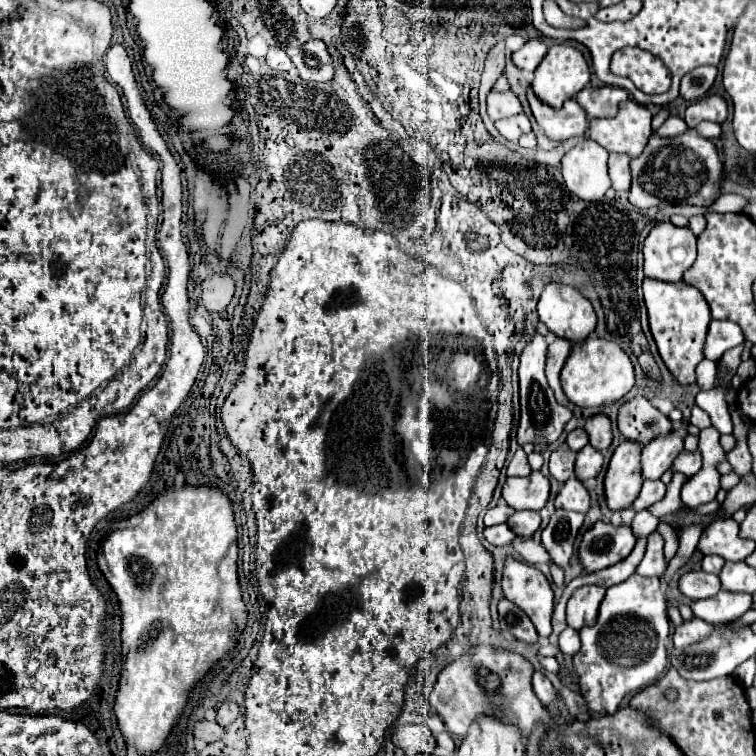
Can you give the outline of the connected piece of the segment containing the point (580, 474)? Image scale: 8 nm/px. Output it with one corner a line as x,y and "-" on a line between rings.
586,445
582,451
576,455
576,477
580,481
586,481
590,477
596,477
602,469
602,453
590,445

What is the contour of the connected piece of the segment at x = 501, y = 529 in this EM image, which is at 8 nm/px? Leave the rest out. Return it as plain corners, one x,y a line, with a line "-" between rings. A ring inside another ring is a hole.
502,523
502,525
486,527
486,529
484,529
484,537
486,537
486,541
492,543
492,545
510,545
516,535
510,531
510,527
508,527
506,523

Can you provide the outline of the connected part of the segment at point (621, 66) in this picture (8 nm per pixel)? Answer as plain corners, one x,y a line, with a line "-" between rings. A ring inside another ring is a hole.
624,47
622,51
614,53
610,71
618,77
628,77
638,87
638,79
650,79
650,75
664,75
664,63
648,51

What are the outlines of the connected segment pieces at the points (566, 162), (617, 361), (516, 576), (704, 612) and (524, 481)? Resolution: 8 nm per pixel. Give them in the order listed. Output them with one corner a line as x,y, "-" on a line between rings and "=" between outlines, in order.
586,139
562,157
562,171
568,191
582,201
600,201
612,187
608,177
608,151
=
590,335
586,341
576,343
570,351
570,357
566,359
564,369
562,369
562,389
564,389
566,397
578,407
600,407
600,405
616,403
632,389
632,385
634,385
634,367
632,367
628,353
618,343
608,341
608,339
600,339
596,335
=
508,559
502,575
502,591
508,601
516,603
532,619
542,639
552,635
554,593
542,571
516,559
=
720,591
710,599
694,601
692,611
698,619
708,623
726,623
742,617
752,607
750,595
738,595
732,591
=
532,471
528,477
508,477
502,489
502,497
514,509
540,511
550,493
550,483
540,471

